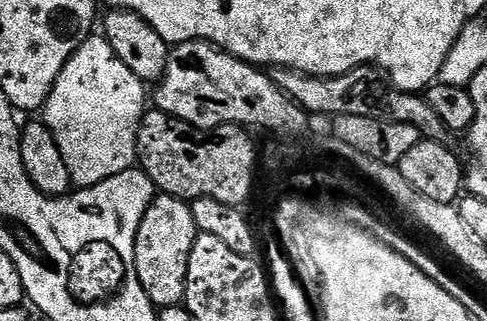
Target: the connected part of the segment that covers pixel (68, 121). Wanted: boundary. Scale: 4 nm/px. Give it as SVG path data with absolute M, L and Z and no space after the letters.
M90 36L90 38L74 52L71 60L67 60L67 64L55 84L55 88L50 92L49 99L45 101L43 121L45 125L51 128L51 132L55 136L55 144L59 144L59 152L63 152L63 160L67 163L67 172L71 172L71 180L73 181L74 187L84 188L86 186L94 186L103 180L107 180L111 176L119 176L119 172L134 169L135 163L137 162L137 130L141 126L141 117L144 116L147 109L145 90L147 90L146 83L141 82L139 76L135 76L135 72L131 72L131 68L127 68L127 64L123 64L123 60L119 60L119 56L115 56L115 48L111 48L111 44L104 36Z

